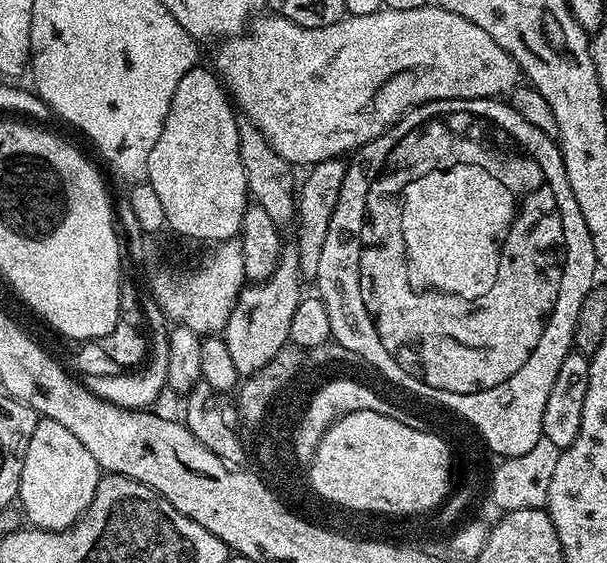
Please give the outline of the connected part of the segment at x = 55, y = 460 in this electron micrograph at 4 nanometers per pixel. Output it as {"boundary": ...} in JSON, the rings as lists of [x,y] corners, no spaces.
{"boundary":[[[37,419],[22,462],[18,505],[31,527],[42,532],[65,532],[90,506],[101,475],[102,469],[94,462],[90,450],[86,450],[66,426],[53,420]]]}

